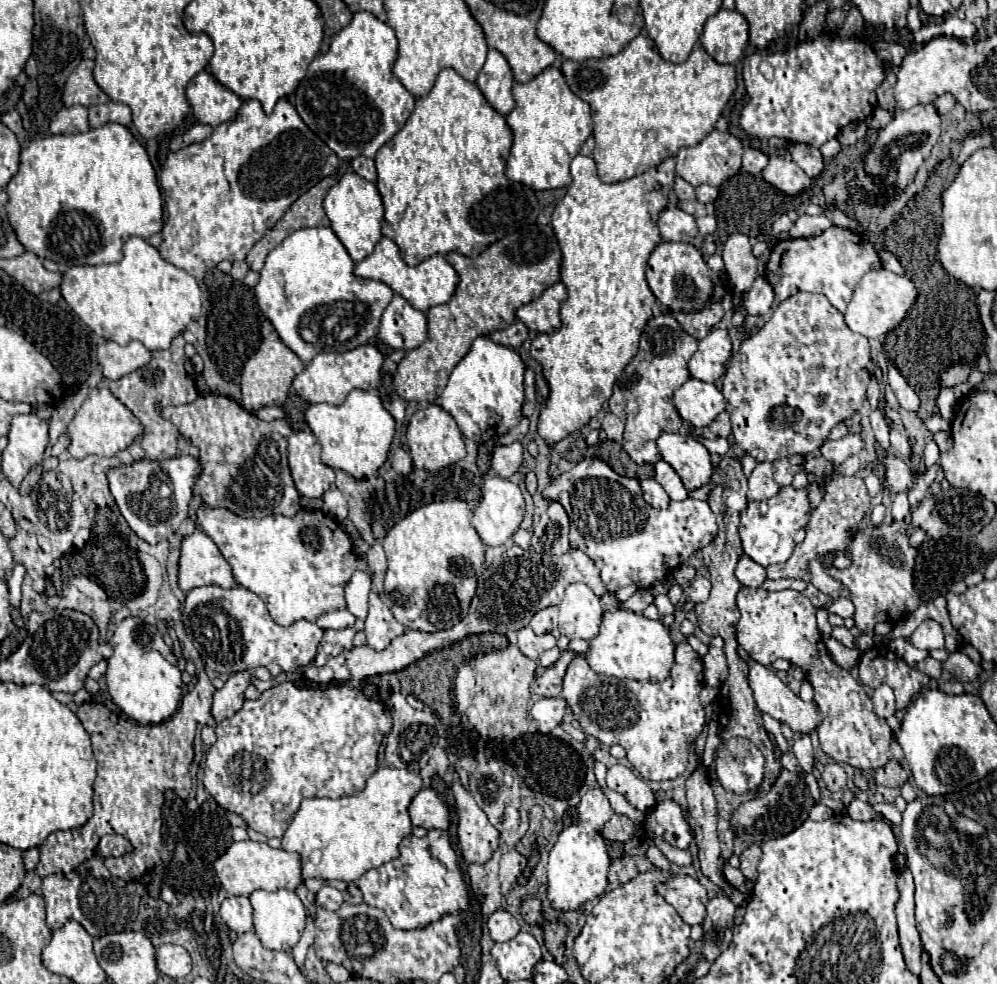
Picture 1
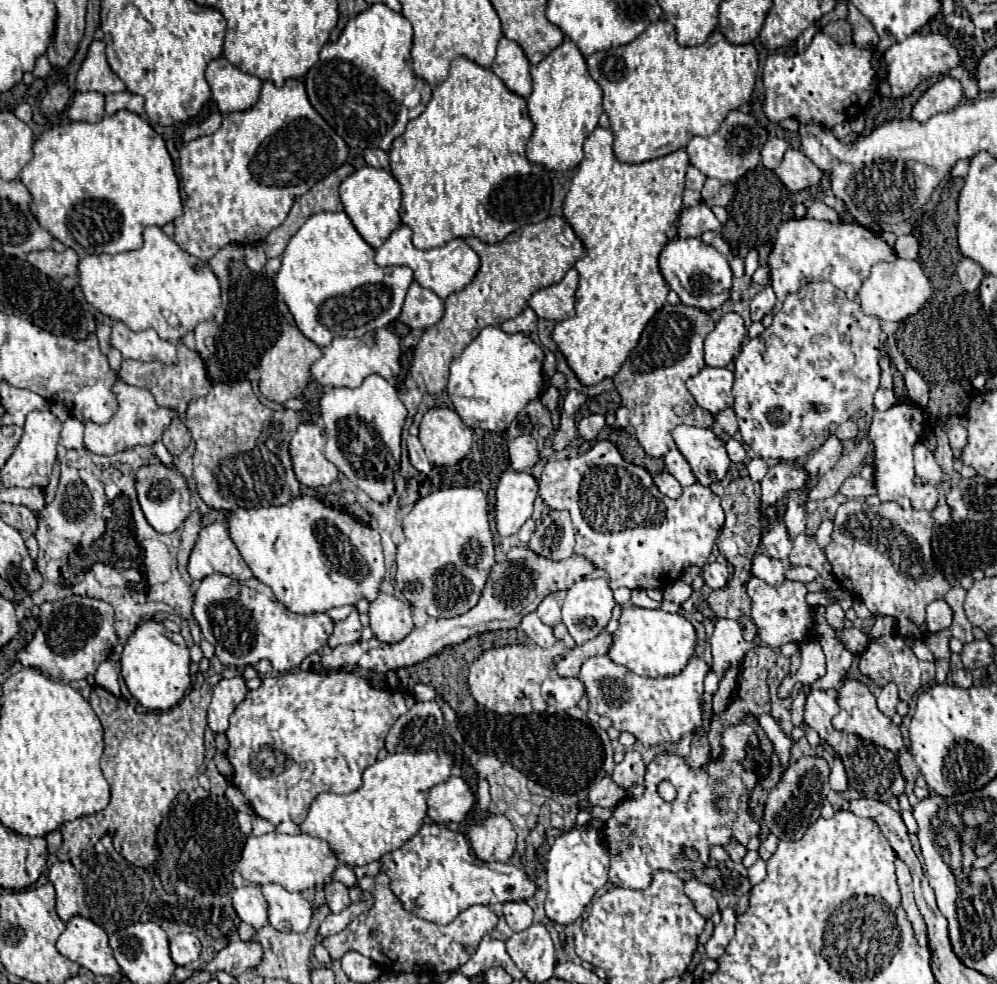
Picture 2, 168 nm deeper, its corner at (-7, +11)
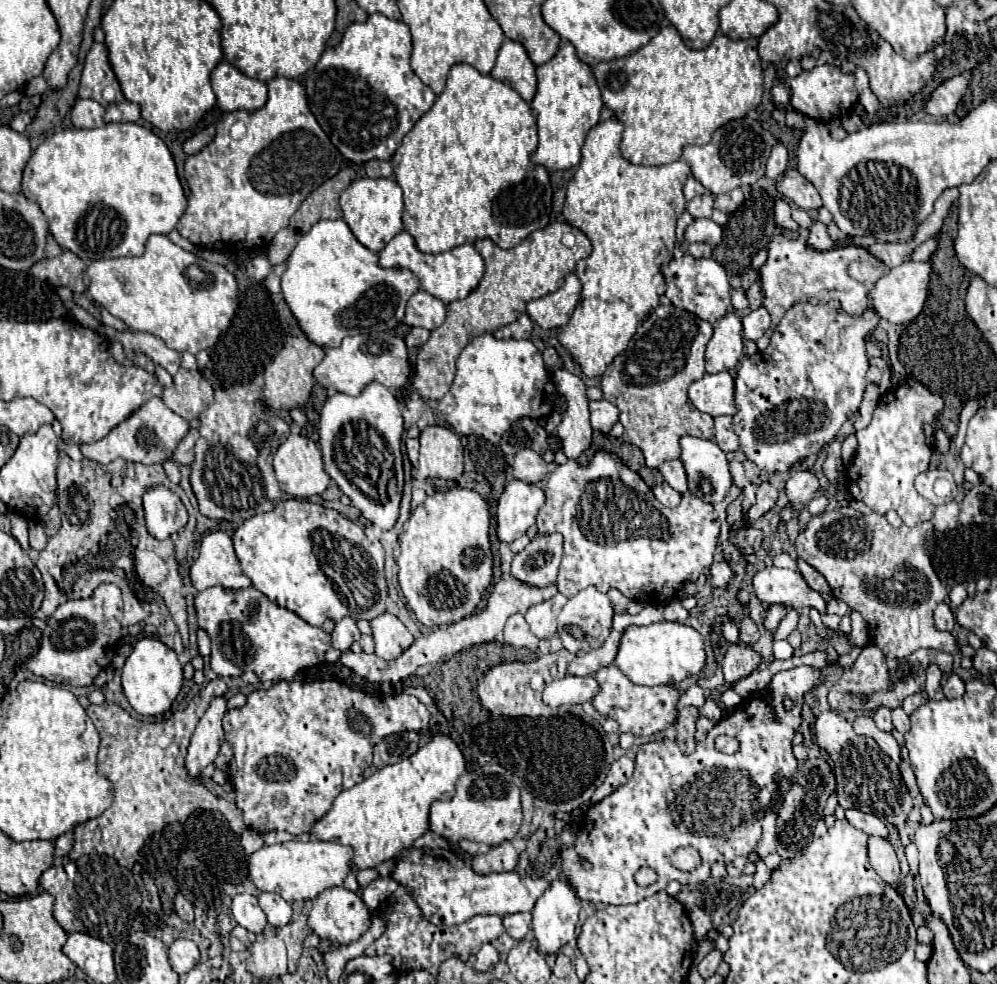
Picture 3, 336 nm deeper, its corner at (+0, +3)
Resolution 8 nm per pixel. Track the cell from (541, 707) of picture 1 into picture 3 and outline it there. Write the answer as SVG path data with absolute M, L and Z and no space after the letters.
M565 676L545 686L543 702L549 706L561 704L583 704L593 700L599 692L599 682L593 676Z

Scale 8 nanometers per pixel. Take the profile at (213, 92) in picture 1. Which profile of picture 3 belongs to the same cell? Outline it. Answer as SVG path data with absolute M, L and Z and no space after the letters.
M221 62L211 74L217 104L225 112L259 110L267 102L267 86L261 80L245 76L229 62Z

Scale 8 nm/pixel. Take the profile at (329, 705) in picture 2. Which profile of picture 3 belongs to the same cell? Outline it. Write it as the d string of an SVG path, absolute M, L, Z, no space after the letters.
M293 680L293 682L277 682L273 684L269 690L255 690L253 694L247 696L247 704L243 708L233 708L225 714L223 718L223 730L227 736L227 742L233 746L233 760L229 764L229 780L237 792L237 806L243 810L243 820L247 828L259 830L261 834L271 832L271 830L285 830L289 834L303 834L303 832L311 832L311 824L315 824L315 820L321 820L329 810L333 800L347 788L359 784L359 780L363 780L365 770L371 766L371 754L373 754L373 746L383 740L389 734L397 734L397 732L405 732L405 730L415 730L421 732L427 728L431 720L429 710L415 698L409 694L397 694L397 696L385 696L385 698L377 698L377 696L369 696L363 694L361 690L353 690L345 684L337 680L320 680L313 682L304 682Z

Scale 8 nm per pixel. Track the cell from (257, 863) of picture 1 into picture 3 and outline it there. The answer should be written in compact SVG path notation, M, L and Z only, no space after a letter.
M309 840L309 842L283 842L273 846L263 846L249 858L249 876L253 884L263 892L281 894L287 902L313 900L331 886L341 886L351 872L353 848L337 842Z

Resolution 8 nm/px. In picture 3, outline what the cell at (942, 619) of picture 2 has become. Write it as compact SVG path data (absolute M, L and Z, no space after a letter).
M941 602L937 608L935 608L935 626L939 630L953 630L955 626L955 614L951 612L949 604L947 602Z

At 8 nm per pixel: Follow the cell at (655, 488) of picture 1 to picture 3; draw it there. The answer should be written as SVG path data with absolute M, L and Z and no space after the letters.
M669 484L653 486L653 494L655 494L655 498L657 498L663 506L669 506L669 508L675 508L675 506L681 502L681 494L675 492Z

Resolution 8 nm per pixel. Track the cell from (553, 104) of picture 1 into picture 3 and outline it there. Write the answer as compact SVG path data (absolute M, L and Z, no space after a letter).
M563 42L559 52L537 68L537 80L537 94L531 102L531 108L539 126L539 146L531 160L545 166L549 172L567 170L579 164L581 144L585 142L587 132L599 122L603 108L601 92L591 66L577 58L577 52L569 42Z

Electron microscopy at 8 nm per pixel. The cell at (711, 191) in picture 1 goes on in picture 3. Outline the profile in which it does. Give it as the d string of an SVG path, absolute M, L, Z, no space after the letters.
M705 194L705 196L695 196L689 204L687 204L687 212L693 218L711 218L713 212L713 196Z

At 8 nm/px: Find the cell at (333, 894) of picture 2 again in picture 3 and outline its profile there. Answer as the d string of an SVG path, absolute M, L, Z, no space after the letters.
M335 886L335 888L323 890L313 900L313 908L309 912L307 926L313 930L313 934L319 936L319 940L327 940L327 942L337 944L337 946L347 946L369 930L371 918L369 918L369 910L365 906L363 898L357 892L351 892L343 886Z

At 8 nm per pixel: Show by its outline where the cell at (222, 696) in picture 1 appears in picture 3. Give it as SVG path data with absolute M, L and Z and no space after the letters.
M215 698L209 706L209 710L203 714L203 718L199 720L193 736L191 736L191 744L189 744L189 752L185 758L185 768L187 768L187 776L189 780L197 780L201 770L211 764L217 754L219 748L225 740L225 732L221 726L223 714L225 714L225 698Z

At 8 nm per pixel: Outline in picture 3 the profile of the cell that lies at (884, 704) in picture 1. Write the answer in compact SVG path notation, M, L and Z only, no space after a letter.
M885 706L877 708L877 710L873 712L873 720L875 720L875 724L877 724L879 730L883 730L883 732L891 732L891 730L893 730L891 710L889 710L889 708L885 708Z

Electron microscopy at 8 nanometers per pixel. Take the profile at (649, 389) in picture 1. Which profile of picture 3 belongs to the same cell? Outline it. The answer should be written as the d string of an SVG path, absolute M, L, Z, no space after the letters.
M659 306L655 310L655 320L651 326L643 326L643 334L637 334L629 340L629 346L625 352L621 352L611 366L605 370L601 378L601 390L603 398L613 402L619 408L619 422L623 424L623 442L629 442L637 448L641 448L647 466L659 468L667 460L677 460L681 456L679 440L687 434L699 436L699 438L713 438L713 418L709 414L701 414L689 404L687 388L693 380L701 378L705 374L705 346L713 336L713 326L695 314L675 308L675 306Z

